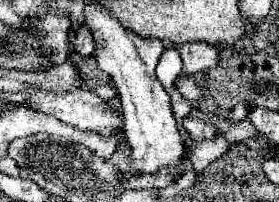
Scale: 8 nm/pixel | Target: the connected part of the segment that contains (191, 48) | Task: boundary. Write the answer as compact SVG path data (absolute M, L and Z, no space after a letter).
M188 42L188 44L174 44L182 58L182 74L184 76L194 76L196 72L204 72L218 64L218 52L220 48L210 48L210 44L198 44L198 42Z

